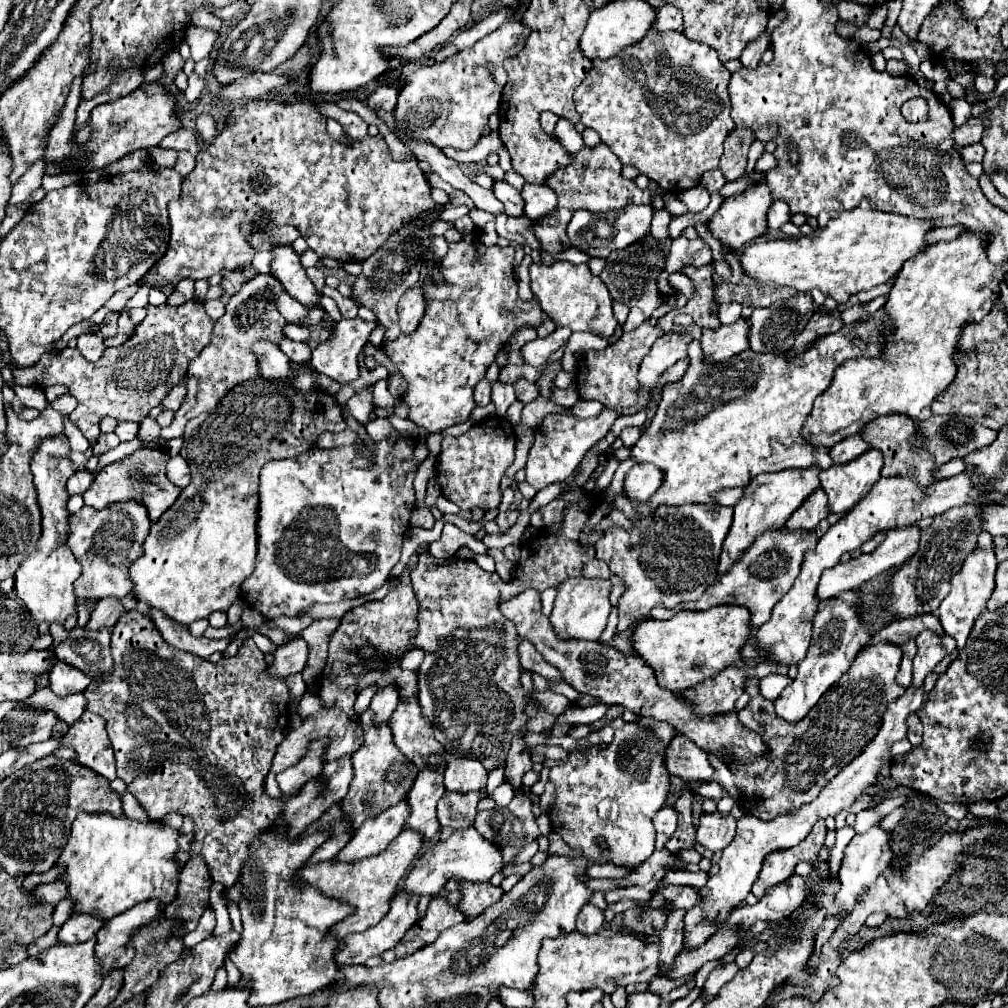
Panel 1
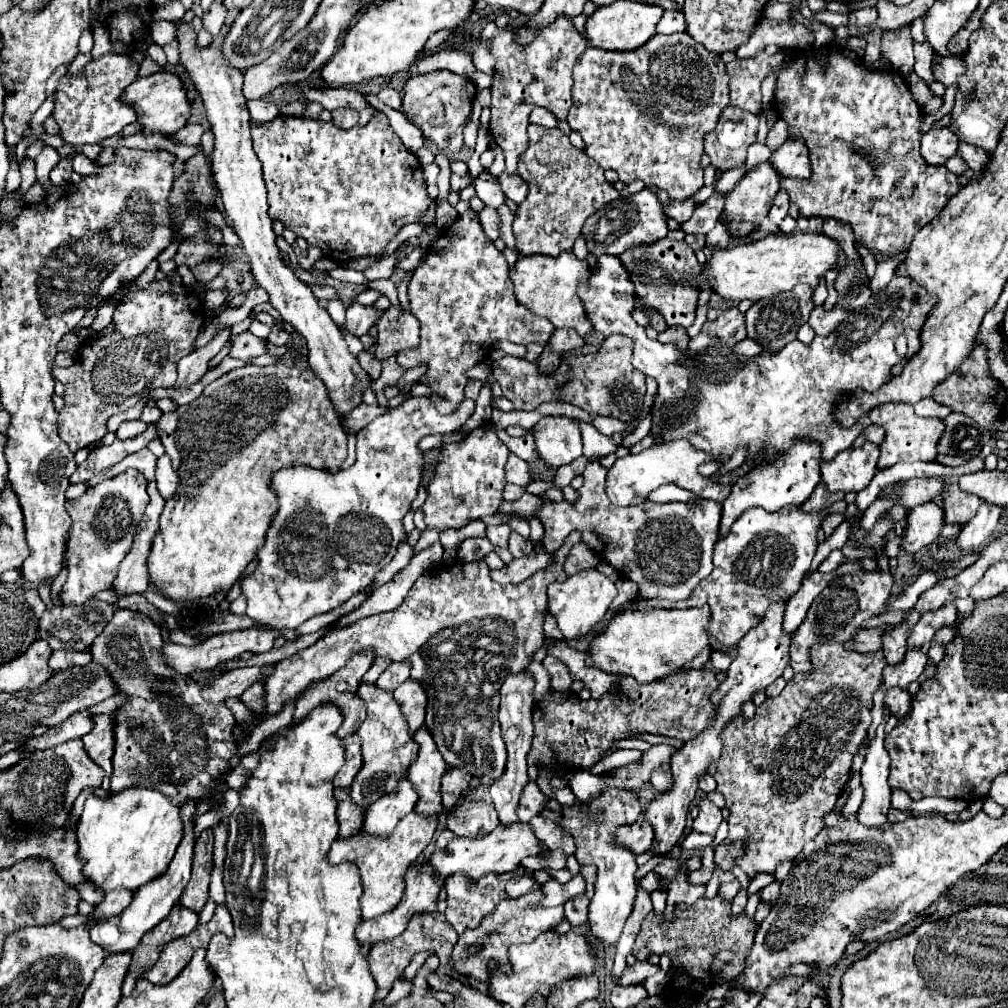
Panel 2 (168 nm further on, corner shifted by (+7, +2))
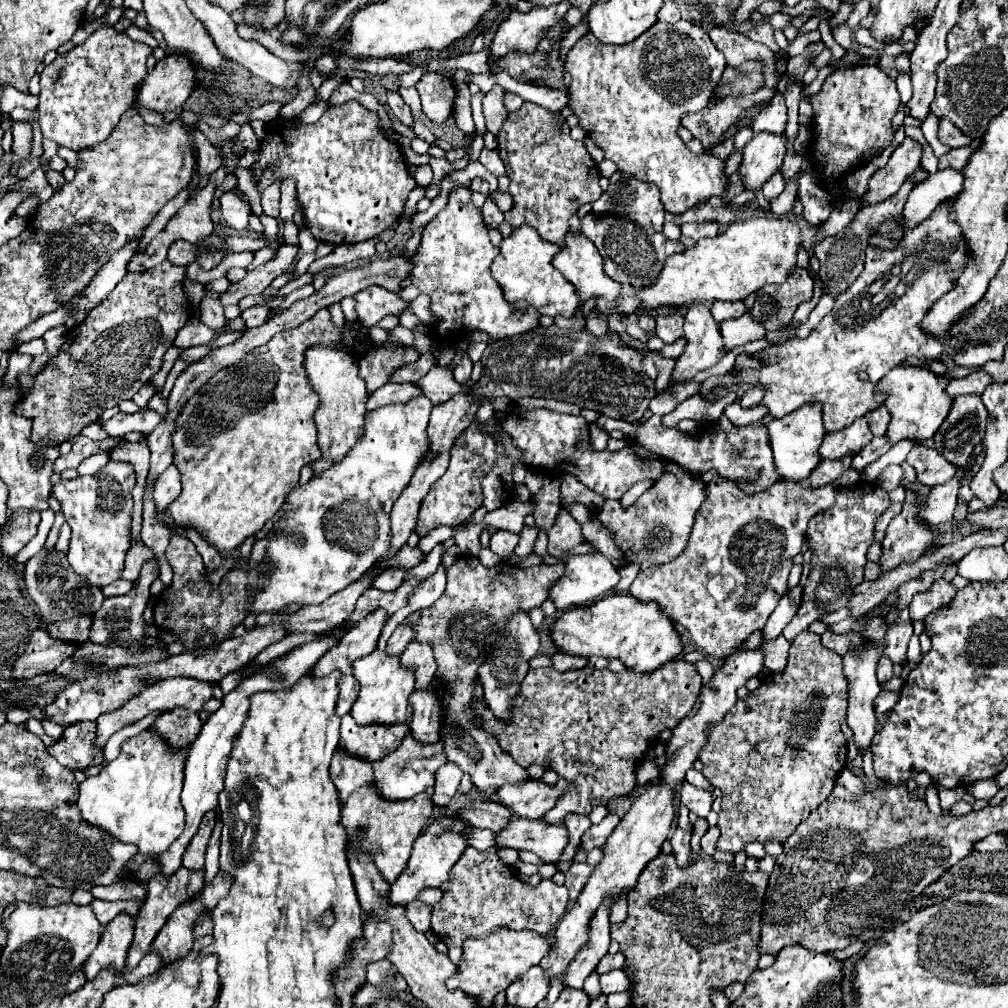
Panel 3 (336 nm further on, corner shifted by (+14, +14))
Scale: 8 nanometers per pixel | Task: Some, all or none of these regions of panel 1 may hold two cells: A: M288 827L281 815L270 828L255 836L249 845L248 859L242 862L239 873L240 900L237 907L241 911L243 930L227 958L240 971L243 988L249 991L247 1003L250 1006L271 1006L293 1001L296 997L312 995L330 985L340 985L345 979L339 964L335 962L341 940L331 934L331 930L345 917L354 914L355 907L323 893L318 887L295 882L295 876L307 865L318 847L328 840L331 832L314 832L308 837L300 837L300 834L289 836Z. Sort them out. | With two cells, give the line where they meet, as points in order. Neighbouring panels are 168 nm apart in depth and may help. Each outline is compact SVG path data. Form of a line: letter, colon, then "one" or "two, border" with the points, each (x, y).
A: one

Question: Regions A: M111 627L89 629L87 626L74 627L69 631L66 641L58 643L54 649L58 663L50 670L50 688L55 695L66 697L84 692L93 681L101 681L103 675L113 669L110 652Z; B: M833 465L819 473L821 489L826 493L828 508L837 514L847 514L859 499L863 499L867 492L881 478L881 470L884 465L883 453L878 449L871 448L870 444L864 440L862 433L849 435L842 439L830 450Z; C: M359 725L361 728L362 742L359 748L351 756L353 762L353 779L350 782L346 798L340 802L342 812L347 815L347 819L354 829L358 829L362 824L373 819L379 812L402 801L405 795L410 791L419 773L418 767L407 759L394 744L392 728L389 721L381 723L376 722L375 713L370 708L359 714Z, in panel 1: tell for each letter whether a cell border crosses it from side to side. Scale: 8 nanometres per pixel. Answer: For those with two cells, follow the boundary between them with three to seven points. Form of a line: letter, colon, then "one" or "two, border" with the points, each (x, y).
A: two, border (59, 660), (86, 671), (93, 680)
B: two, border (870, 448), (846, 462), (833, 462)
C: one

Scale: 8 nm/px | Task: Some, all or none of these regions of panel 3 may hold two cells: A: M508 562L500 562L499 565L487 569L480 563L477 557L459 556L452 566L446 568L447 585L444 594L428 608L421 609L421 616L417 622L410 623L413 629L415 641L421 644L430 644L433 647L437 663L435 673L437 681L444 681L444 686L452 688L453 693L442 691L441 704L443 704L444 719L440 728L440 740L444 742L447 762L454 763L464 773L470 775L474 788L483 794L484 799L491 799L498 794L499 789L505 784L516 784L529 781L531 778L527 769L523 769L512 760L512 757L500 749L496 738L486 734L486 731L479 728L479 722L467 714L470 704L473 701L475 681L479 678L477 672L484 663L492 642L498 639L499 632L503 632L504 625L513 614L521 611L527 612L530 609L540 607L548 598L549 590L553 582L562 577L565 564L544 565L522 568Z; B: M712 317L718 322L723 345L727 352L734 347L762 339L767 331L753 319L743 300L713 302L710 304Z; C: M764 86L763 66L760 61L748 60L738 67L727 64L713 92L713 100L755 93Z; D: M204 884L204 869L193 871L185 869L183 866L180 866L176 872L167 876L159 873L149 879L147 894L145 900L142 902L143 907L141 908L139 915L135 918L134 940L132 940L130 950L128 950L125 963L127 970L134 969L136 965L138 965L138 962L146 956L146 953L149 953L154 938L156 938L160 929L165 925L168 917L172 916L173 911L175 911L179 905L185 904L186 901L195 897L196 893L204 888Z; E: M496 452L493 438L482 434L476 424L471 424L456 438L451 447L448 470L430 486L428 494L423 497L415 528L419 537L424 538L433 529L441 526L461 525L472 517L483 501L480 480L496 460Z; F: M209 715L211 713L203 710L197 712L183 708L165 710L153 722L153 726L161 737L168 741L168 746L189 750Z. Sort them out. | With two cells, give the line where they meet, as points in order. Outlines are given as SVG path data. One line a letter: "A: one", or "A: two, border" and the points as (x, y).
A: one
B: two, border (747, 312), (735, 318), (722, 320), (718, 324)
C: one
D: one
E: one
F: one

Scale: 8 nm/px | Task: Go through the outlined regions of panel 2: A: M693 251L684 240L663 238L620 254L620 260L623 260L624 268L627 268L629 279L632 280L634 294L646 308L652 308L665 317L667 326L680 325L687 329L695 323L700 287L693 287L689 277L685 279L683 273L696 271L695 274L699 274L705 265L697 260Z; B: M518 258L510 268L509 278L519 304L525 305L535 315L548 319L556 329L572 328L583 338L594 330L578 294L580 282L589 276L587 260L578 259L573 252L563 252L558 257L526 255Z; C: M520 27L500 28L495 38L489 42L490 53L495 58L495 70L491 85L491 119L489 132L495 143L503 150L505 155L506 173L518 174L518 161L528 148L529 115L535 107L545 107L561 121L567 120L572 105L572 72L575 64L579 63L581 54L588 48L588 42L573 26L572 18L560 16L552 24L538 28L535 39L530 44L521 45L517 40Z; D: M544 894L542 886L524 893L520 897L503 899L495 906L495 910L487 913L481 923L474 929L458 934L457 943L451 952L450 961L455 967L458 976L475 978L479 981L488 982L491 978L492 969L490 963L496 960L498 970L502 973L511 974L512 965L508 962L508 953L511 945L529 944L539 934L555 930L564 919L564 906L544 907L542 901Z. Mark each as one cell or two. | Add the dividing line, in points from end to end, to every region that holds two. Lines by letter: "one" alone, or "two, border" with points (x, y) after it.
A: one
B: one
C: one
D: one

